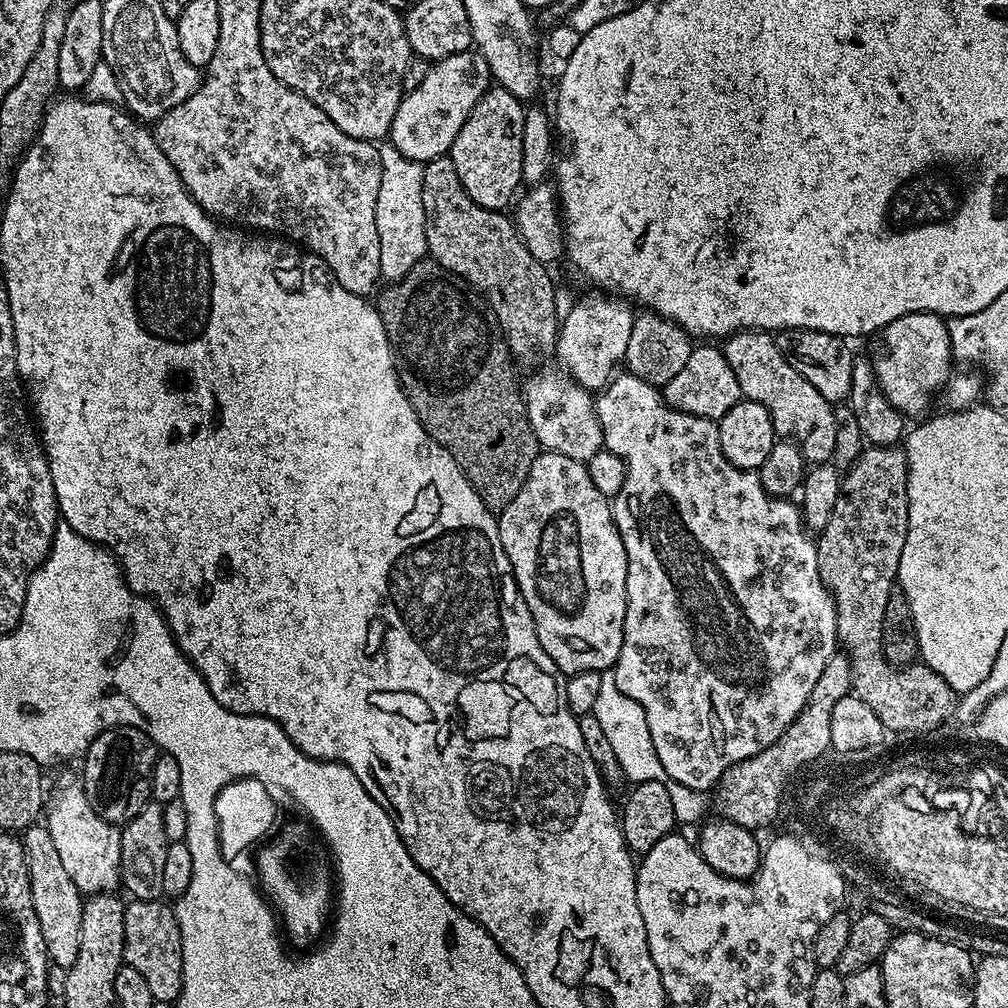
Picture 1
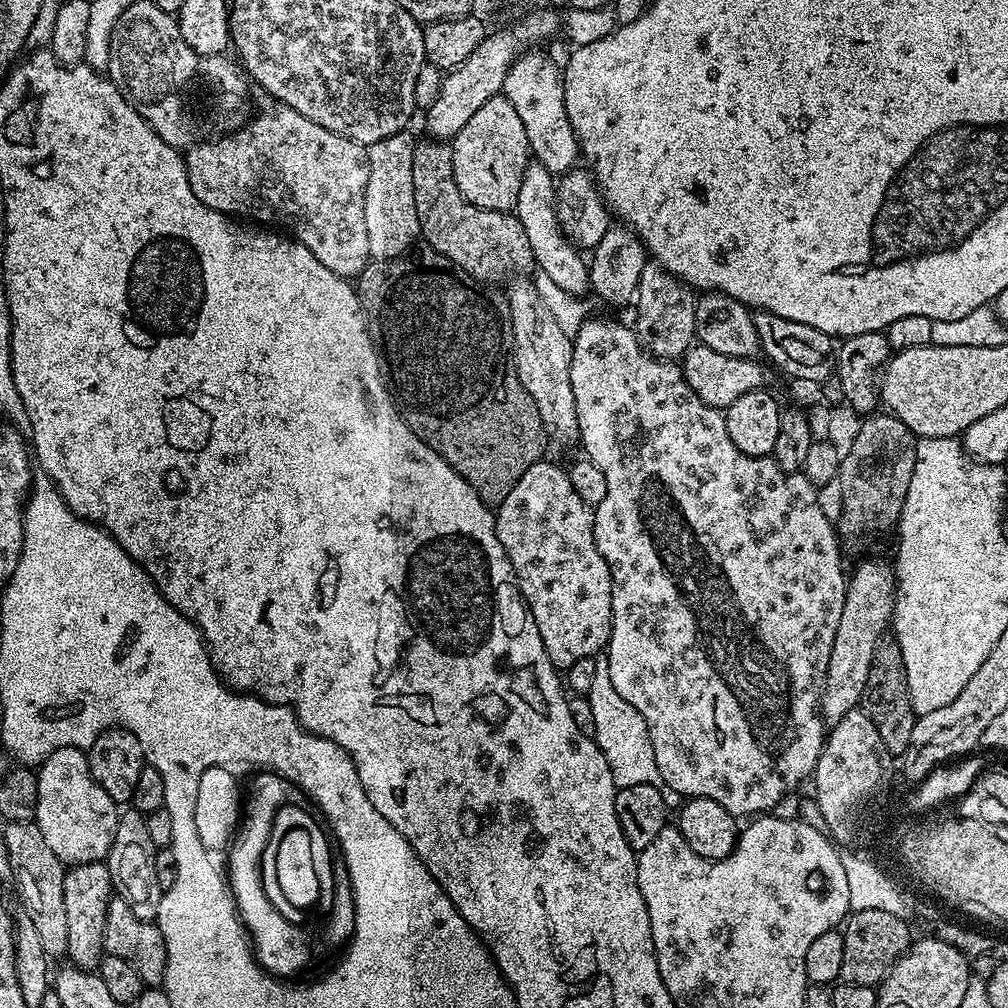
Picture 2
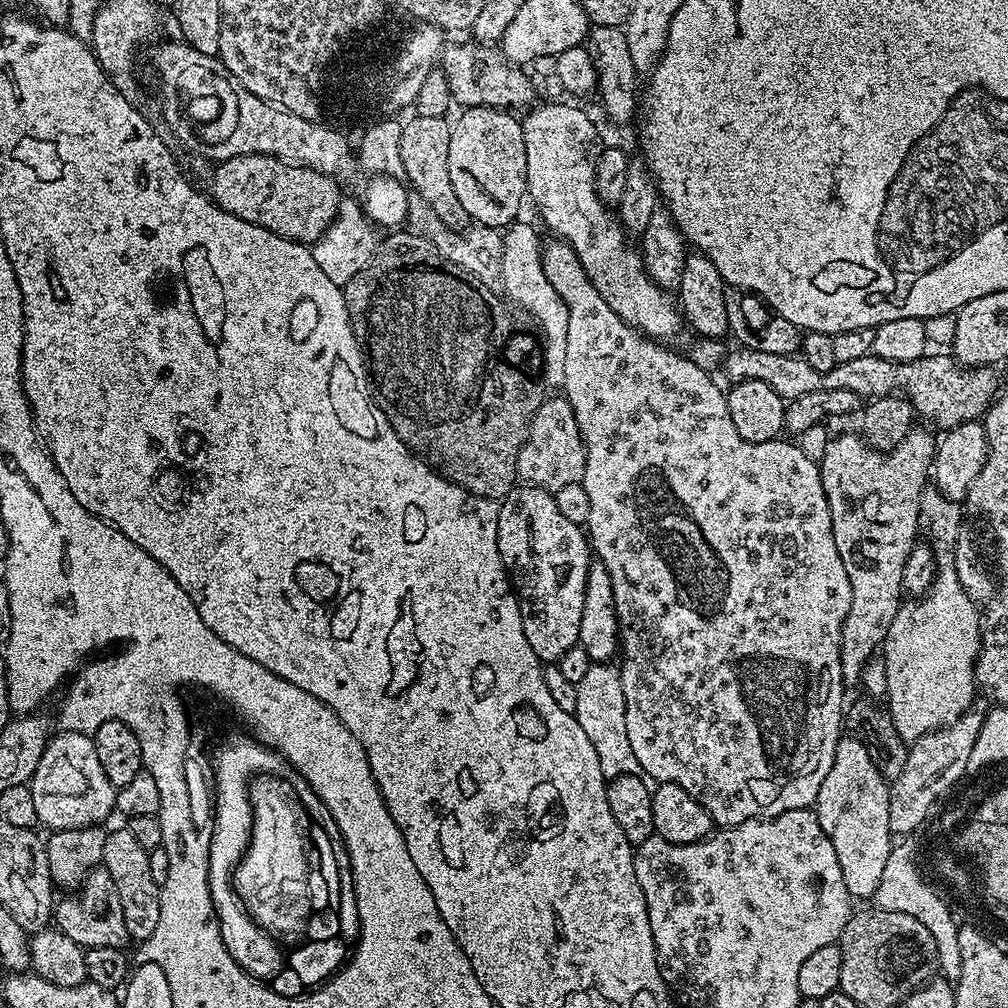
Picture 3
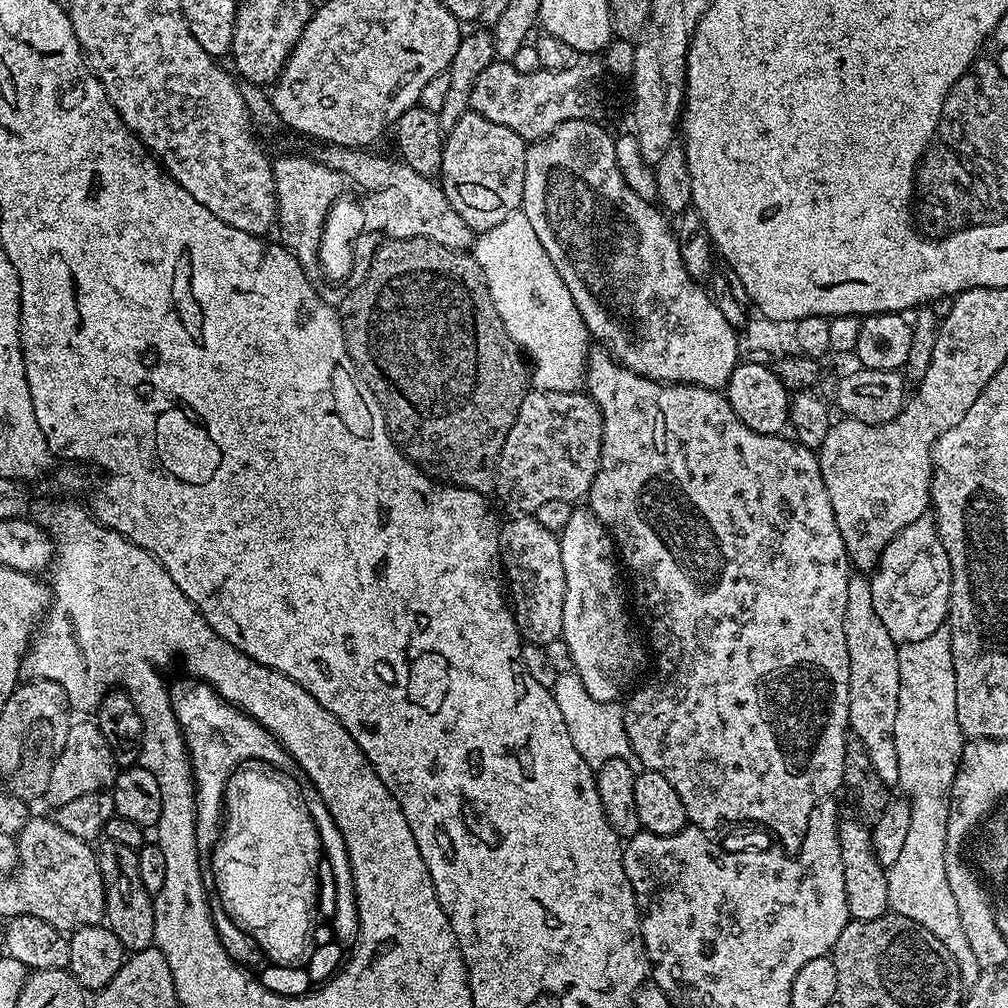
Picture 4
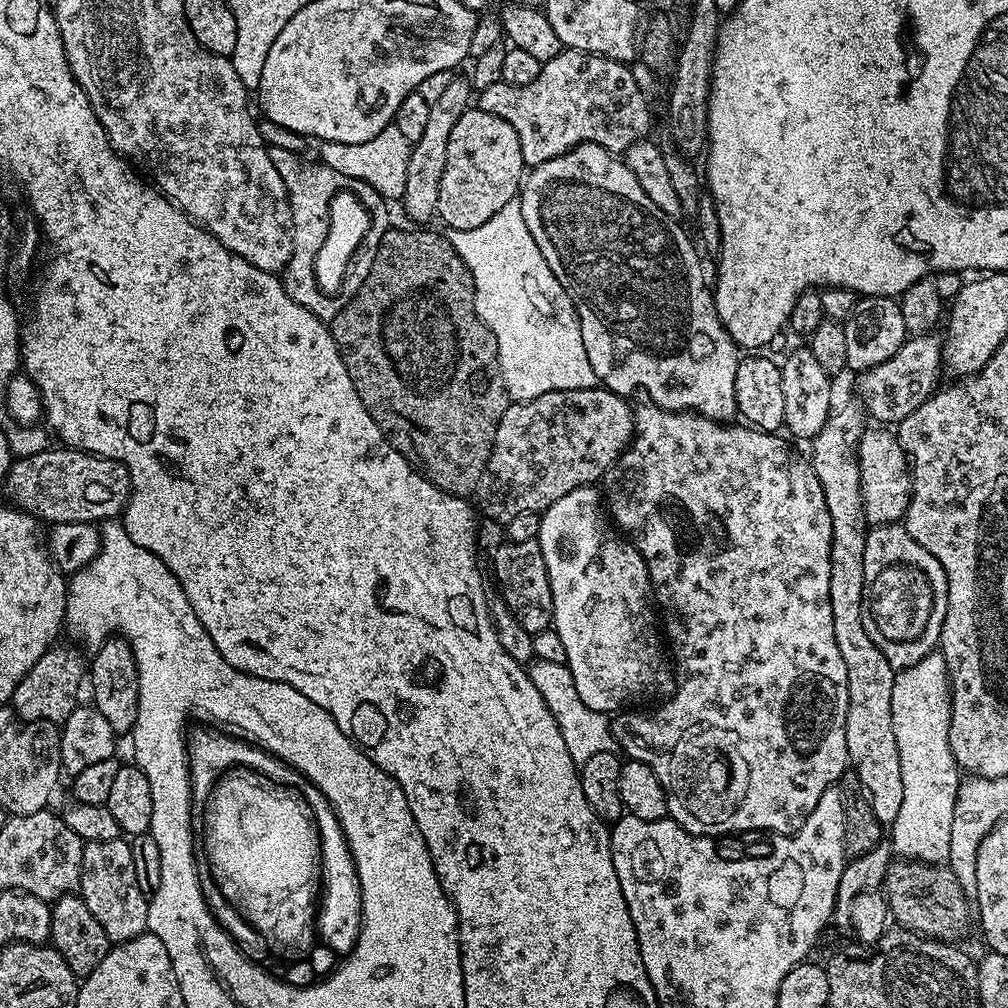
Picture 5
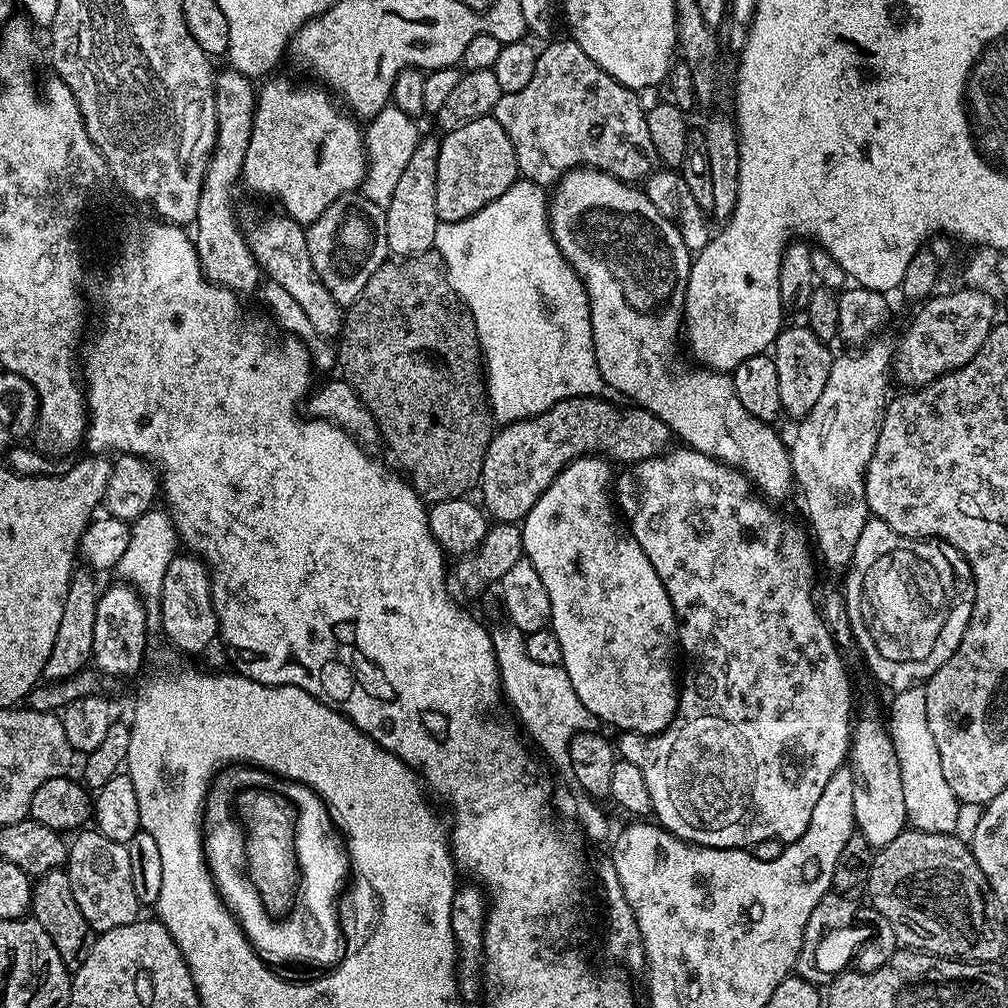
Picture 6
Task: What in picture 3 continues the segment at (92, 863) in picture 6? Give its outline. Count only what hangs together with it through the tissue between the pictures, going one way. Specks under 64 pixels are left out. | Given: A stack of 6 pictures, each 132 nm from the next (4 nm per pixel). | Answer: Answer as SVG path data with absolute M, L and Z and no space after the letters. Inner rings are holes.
M120 826L117 832L108 832L104 863L106 870L110 870L110 878L114 878L114 886L118 889L118 899L122 902L122 918L126 918L126 930L133 941L143 942L154 934L154 926L158 926L160 917L160 884L150 874L149 849L134 838L134 834L127 826Z

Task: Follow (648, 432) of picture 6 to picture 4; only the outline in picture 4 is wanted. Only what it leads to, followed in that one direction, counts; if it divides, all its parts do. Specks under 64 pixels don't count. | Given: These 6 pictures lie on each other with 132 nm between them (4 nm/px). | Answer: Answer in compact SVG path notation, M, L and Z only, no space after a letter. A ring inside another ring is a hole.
M529 389L518 408L518 417L503 443L496 464L494 490L496 495L518 514L534 514L539 506L551 499L578 502L592 488L600 465L602 418L597 404L583 391L538 391Z

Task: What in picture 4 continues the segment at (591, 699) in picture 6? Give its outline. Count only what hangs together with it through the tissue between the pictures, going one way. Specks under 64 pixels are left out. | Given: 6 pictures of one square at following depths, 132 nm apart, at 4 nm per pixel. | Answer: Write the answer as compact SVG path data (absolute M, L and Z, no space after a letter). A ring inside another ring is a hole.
M573 511L570 522L566 522L566 526L558 533L562 568L566 574L562 639L566 646L570 646L572 666L582 678L582 686L586 686L586 690L600 702L619 701L637 683L636 675L644 664L646 644L641 633L640 636L636 633L632 616L628 613L630 596L626 591L622 561L616 545L604 523L592 511L583 511Z

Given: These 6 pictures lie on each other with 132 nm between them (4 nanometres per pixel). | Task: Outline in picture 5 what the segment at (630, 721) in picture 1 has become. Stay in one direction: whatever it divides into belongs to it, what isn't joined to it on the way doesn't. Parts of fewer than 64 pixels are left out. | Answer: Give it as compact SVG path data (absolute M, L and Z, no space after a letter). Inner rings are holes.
M536 660L528 668L528 677L538 686L542 702L550 706L550 714L554 714L554 722L558 722L558 730L562 730L562 738L566 738L566 750L570 750L570 758L574 758L576 765L584 764L593 754L611 752L617 747L612 720L605 713L590 710L590 706L582 702L578 686L574 686L574 674L570 674L567 664Z

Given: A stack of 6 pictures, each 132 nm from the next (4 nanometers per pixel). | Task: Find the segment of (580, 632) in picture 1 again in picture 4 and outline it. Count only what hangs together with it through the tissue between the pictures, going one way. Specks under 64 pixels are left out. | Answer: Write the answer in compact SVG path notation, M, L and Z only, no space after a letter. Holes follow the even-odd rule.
M516 514L512 518L500 525L500 563L514 605L516 625L527 643L549 644L564 635L562 606L566 602L566 574L562 568L560 537L542 526L535 515Z

